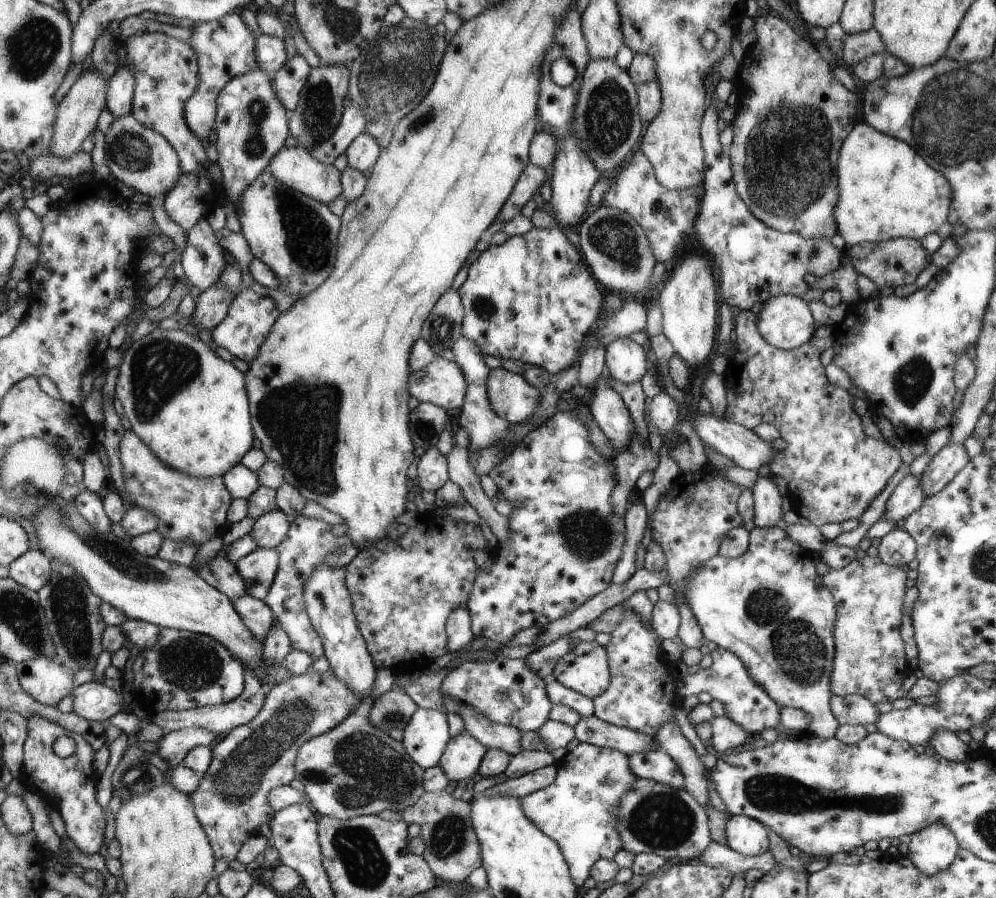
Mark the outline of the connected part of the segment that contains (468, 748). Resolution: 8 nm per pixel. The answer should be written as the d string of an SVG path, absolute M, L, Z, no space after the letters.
M465 731L458 736L453 736L439 766L446 774L448 781L467 782L479 771L487 750L488 747Z

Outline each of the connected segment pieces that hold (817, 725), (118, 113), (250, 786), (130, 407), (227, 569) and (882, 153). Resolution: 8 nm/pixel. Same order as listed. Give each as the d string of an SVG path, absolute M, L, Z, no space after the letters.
M777 526L759 528L755 527L749 536L749 549L745 554L738 556L737 558L728 558L728 556L721 556L716 554L713 558L710 558L707 562L702 562L702 565L696 566L693 573L689 578L686 578L684 582L684 590L680 590L682 596L674 596L674 598L682 598L682 602L686 602L686 606L690 606L690 610L697 618L697 622L701 626L705 641L716 643L721 648L733 651L734 654L738 654L738 658L745 663L745 666L749 668L750 674L753 678L760 682L762 686L769 692L769 696L776 702L781 708L791 707L800 710L804 710L812 720L808 724L806 731L809 735L817 736L822 739L830 739L835 737L837 733L839 723L836 721L836 716L832 710L833 693L830 690L830 678L833 675L833 661L835 652L835 639L834 639L834 626L836 621L836 606L834 604L833 594L830 594L828 587L822 583L822 577L816 574L816 566L812 562L812 558L816 558L815 554L807 552L804 547L799 546L793 539L789 538L787 532L784 532Z
M124 63L110 81L109 106L107 107L117 119L131 114L134 97L134 76L132 68Z
M312 667L303 675L293 675L285 682L276 684L269 689L264 705L257 716L250 722L236 726L228 735L220 737L213 745L213 761L204 774L200 786L192 792L198 819L209 834L214 855L232 861L237 858L242 846L251 837L260 833L259 828L264 822L274 817L272 804L269 803L270 790L278 786L289 785L297 778L297 756L301 747L310 738L318 737L341 725L360 704L361 699L356 690L350 690L349 683L338 678L330 667L319 674Z
M178 326L172 330L162 330L158 327L144 338L132 342L124 351L123 360L116 390L117 399L122 400L126 408L132 431L174 470L197 478L224 477L253 448L255 433L246 374L232 362L220 358L213 344L202 342L188 328Z
M224 556L212 558L210 562L200 565L194 569L202 578L220 590L222 594L226 594L230 599L242 598L246 595L246 580L242 578L242 574L238 574L237 567L229 562Z
M860 122L841 148L838 162L841 200L835 209L846 247L899 237L922 241L950 220L954 190L941 171L930 168L909 143Z

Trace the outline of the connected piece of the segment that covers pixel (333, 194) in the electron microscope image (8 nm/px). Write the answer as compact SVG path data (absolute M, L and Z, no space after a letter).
M283 147L265 169L278 178L278 182L292 186L301 194L308 196L310 199L316 199L321 204L328 205L342 194L341 171L334 164L325 164L318 162L309 151L302 147L286 148Z

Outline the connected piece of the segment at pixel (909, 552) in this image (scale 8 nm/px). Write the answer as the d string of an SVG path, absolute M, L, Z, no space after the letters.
M898 525L880 540L878 550L878 557L882 562L893 566L904 566L916 557L917 545L908 530Z

